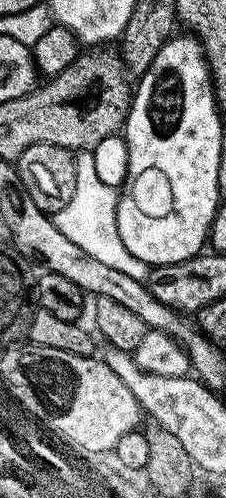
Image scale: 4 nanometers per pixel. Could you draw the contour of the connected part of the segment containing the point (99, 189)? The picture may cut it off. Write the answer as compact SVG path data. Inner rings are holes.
M83 152L77 158L79 171L77 172L77 188L73 200L64 210L54 215L56 227L61 230L79 248L83 248L89 256L96 260L101 260L104 264L109 264L112 268L117 268L120 272L125 272L134 280L144 281L149 273L146 262L137 260L125 244L121 244L121 232L117 232L117 204L119 194L116 187L109 184L101 184L101 179L97 176L97 168L93 168L93 156L90 152Z

